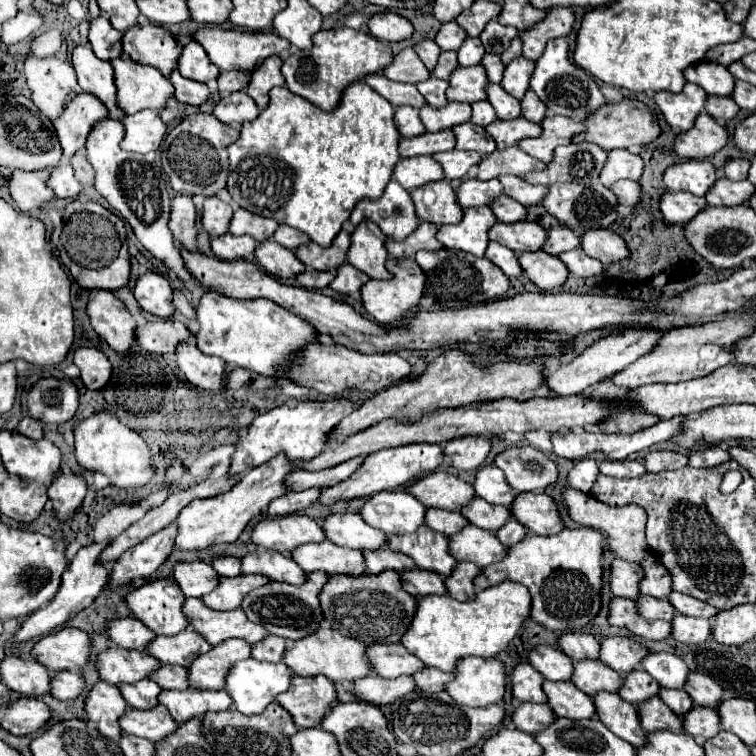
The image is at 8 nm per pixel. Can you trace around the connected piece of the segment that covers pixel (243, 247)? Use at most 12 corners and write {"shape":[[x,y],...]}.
{"shape":[[231,233],[213,237],[219,259],[235,261],[253,255],[257,241]]}

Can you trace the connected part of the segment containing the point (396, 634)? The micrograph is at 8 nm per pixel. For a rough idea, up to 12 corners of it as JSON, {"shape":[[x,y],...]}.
{"shape":[[397,571],[337,575],[321,609],[365,645],[399,643],[417,599]]}

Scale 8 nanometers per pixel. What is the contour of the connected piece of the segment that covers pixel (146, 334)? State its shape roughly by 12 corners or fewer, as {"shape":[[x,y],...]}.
{"shape":[[153,321],[137,327],[145,353],[175,353],[191,337],[179,321]]}

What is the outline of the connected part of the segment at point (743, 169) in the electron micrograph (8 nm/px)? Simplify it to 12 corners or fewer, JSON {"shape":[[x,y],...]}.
{"shape":[[733,159],[725,165],[731,181],[747,179],[749,161]]}

